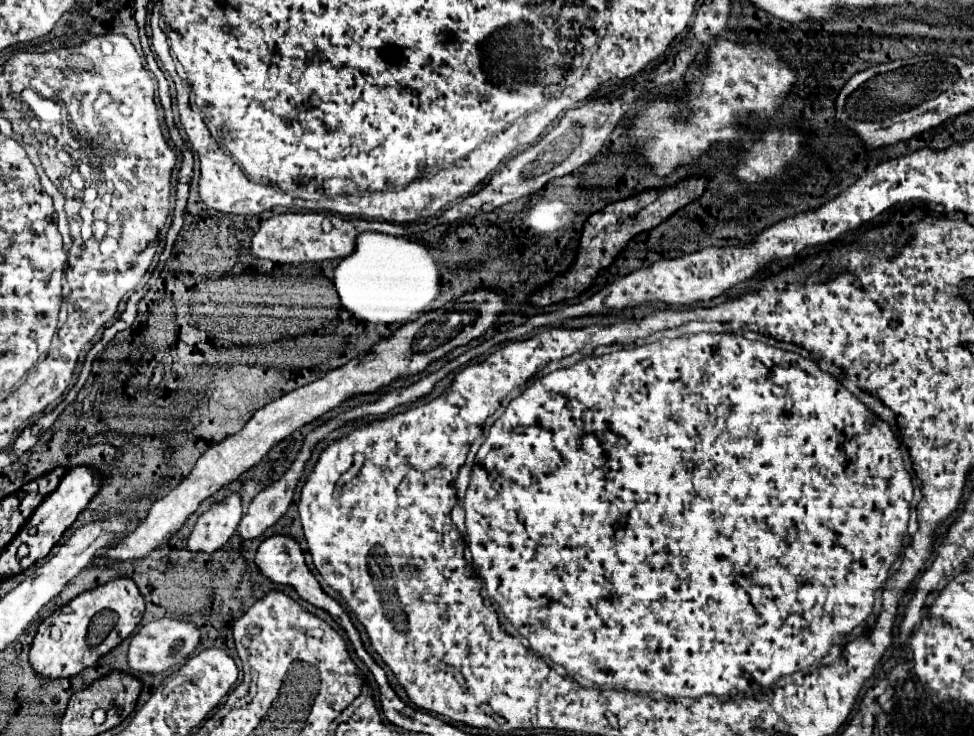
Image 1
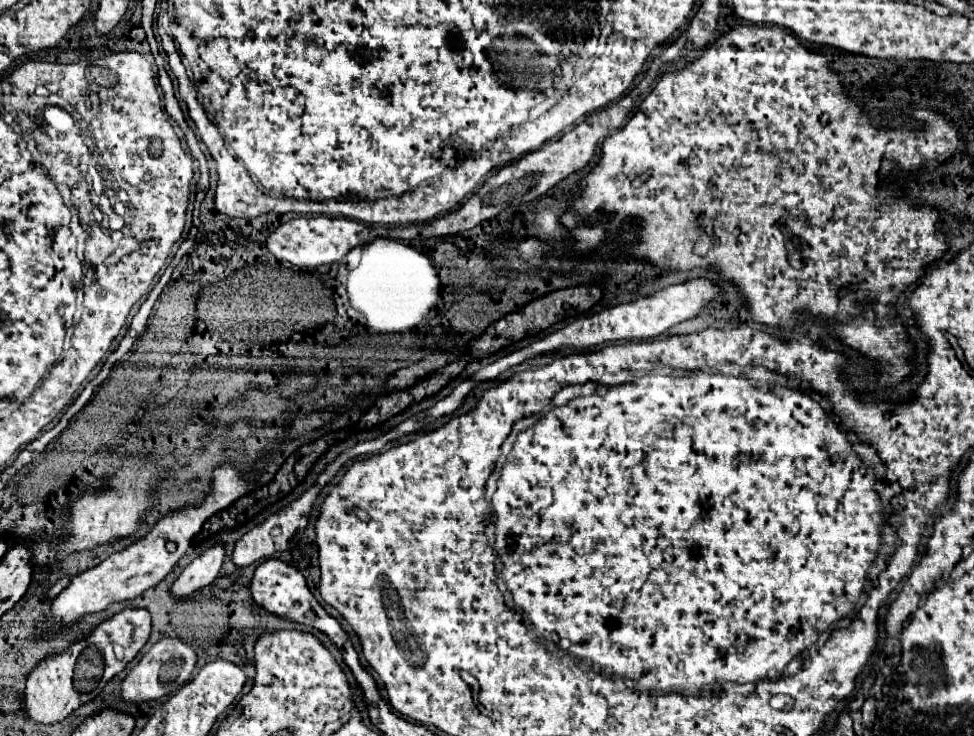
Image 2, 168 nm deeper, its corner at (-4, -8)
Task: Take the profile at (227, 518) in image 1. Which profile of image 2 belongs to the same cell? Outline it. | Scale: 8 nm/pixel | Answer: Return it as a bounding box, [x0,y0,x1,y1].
[172,542,226,598]

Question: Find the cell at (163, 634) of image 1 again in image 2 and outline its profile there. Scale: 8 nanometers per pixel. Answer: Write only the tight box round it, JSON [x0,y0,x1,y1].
[122,638,196,702]

